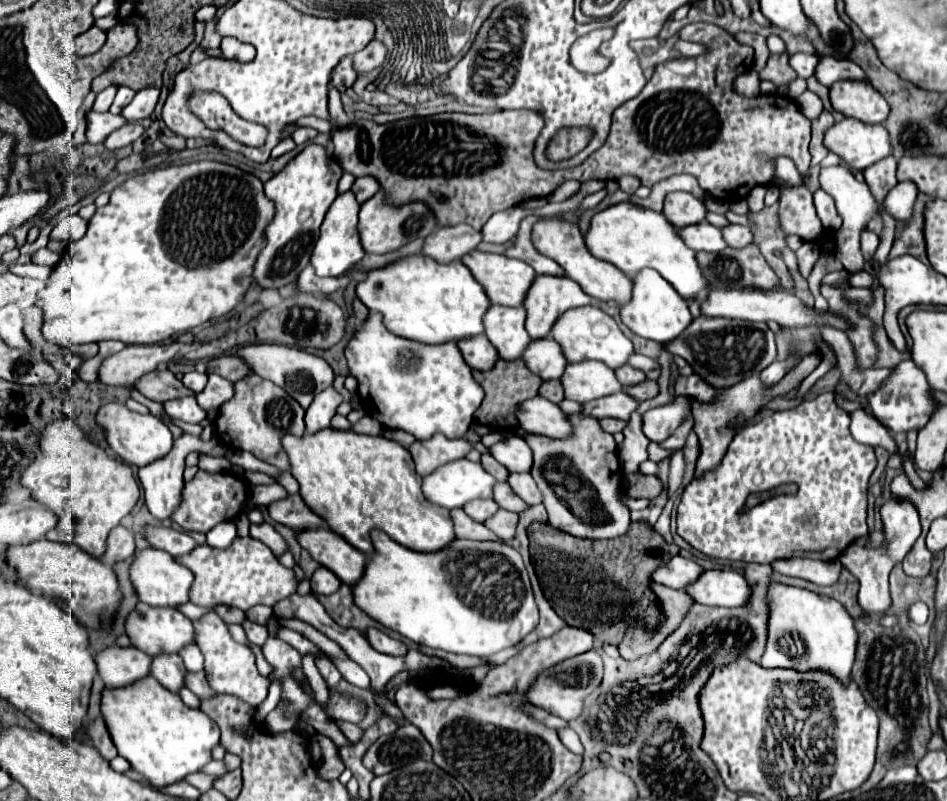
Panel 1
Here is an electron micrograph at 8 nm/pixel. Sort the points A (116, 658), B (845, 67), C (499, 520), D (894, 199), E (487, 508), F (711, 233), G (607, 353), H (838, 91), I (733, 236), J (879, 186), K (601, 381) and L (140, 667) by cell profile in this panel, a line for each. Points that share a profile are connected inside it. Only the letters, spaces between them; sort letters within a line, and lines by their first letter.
A L
B
C
D
E
F
G
H
I
J
K

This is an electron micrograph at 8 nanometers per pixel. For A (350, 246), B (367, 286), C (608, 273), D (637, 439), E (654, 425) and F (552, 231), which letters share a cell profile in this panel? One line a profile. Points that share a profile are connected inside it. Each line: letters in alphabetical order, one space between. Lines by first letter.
A
B
C F
D
E

